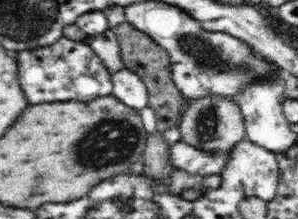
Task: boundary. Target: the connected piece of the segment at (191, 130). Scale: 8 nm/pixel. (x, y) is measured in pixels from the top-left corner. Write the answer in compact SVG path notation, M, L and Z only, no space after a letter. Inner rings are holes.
M202 97L188 103L179 122L180 141L206 153L228 153L233 146L245 139L245 126L240 107L228 99Z

